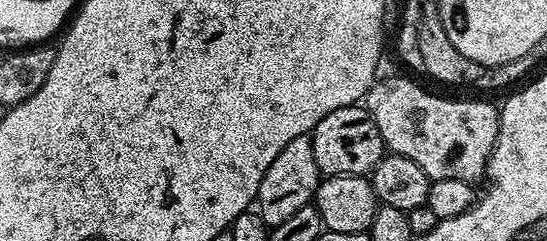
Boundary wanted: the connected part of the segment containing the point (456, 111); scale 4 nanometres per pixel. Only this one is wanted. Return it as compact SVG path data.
M380 77L373 83L372 88L368 90L366 106L370 117L374 121L374 125L378 125L378 133L382 133L382 141L384 142L385 148L387 148L391 154L408 157L414 161L415 165L420 166L431 180L457 179L458 181L466 181L467 183L475 184L477 182L476 179L483 180L485 178L488 169L488 159L492 156L492 150L496 144L498 129L500 128L500 112L497 104L483 103L480 99L443 99L442 96L435 95L434 92L427 91L424 87L419 87L412 79L384 79L384 77Z

